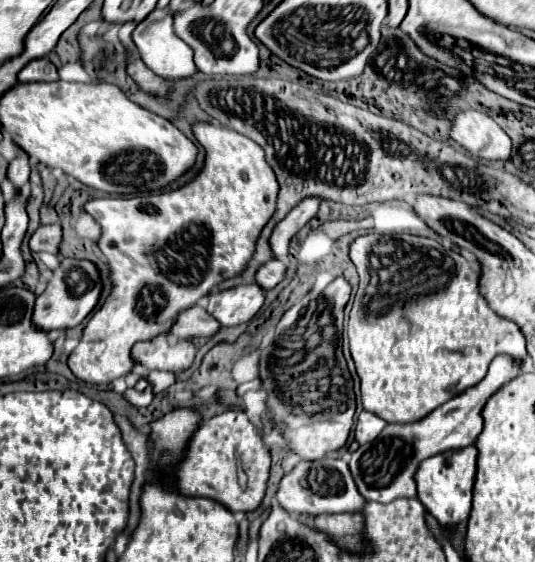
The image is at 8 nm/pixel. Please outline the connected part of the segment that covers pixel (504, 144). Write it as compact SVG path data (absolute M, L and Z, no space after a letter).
M460 111L460 115L456 115L452 121L450 137L472 155L486 161L510 159L512 153L510 137L498 127L492 117L484 115L482 111Z

